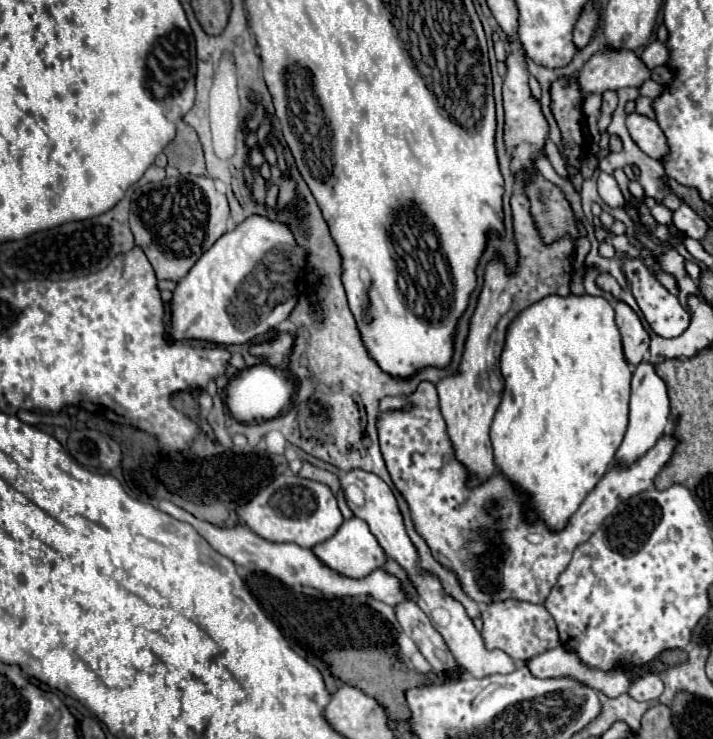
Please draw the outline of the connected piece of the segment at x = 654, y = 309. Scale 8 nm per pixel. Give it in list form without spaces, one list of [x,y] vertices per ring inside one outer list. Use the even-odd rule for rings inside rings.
[[[637,257],[637,259],[625,261],[623,269],[625,269],[625,275],[627,275],[629,283],[631,283],[631,293],[633,293],[635,301],[637,301],[637,305],[641,307],[641,311],[643,311],[643,315],[645,315],[649,327],[651,327],[657,335],[663,335],[663,337],[677,337],[677,335],[681,335],[681,333],[687,329],[687,325],[689,325],[689,313],[687,313],[685,307],[679,303],[679,299],[677,299],[673,293],[669,293],[669,291],[651,275],[651,271],[647,269],[647,265],[645,265],[643,259]]]

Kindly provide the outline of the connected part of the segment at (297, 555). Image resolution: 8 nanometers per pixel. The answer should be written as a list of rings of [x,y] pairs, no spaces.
[[[159,501],[159,509],[167,515],[171,515],[173,519],[179,519],[179,521],[185,521],[189,525],[193,525],[197,529],[197,533],[217,551],[221,553],[223,557],[231,559],[235,565],[239,567],[245,567],[245,569],[253,569],[253,571],[265,571],[269,575],[273,575],[275,579],[283,581],[285,585],[293,587],[293,585],[307,585],[307,587],[313,587],[313,589],[321,589],[323,593],[329,593],[329,595],[351,595],[351,597],[365,597],[365,595],[371,595],[391,607],[395,607],[399,601],[407,599],[409,595],[405,595],[399,587],[399,581],[391,575],[387,575],[385,571],[377,569],[373,571],[371,575],[367,575],[365,579],[349,579],[349,577],[343,577],[343,575],[337,575],[335,571],[331,571],[329,567],[325,567],[315,555],[311,549],[303,549],[295,543],[271,543],[271,541],[265,541],[261,539],[259,535],[255,535],[253,531],[249,531],[249,527],[245,525],[235,525],[235,527],[215,527],[207,521],[201,521],[201,519],[195,519],[191,513],[183,511],[181,507],[173,505],[171,501]]]

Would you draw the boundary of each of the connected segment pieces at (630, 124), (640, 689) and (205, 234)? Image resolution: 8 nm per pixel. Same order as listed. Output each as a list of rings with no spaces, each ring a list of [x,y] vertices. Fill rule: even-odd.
[[[632,112],[626,117],[626,126],[631,139],[649,157],[661,159],[661,157],[665,157],[669,153],[667,139],[665,139],[665,135],[659,129],[655,119],[651,119],[647,115],[639,115],[639,113]]]
[[[649,673],[645,677],[639,677],[635,683],[631,683],[629,687],[629,695],[635,699],[635,701],[657,701],[663,693],[663,681]]]
[[[179,175],[179,177],[167,177],[167,179],[163,179],[163,181],[159,181],[159,183],[147,183],[147,185],[143,185],[143,187],[139,187],[139,189],[135,189],[135,193],[133,193],[133,197],[131,197],[131,215],[129,215],[129,225],[131,225],[131,231],[133,231],[133,235],[135,235],[135,245],[137,247],[141,247],[143,249],[143,253],[147,255],[147,259],[149,259],[149,263],[153,265],[153,271],[155,271],[155,277],[157,279],[169,279],[169,281],[179,281],[181,277],[185,277],[187,275],[187,271],[193,267],[193,263],[227,231],[225,229],[225,225],[227,225],[227,219],[229,219],[229,205],[227,205],[227,197],[223,195],[223,193],[219,193],[217,189],[215,189],[215,183],[213,183],[213,179],[207,179],[207,177],[199,177],[199,175]]]

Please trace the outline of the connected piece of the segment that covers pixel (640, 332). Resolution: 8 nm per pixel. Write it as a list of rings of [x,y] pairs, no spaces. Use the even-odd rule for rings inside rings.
[[[617,303],[615,305],[615,315],[617,315],[617,327],[621,331],[623,339],[623,351],[627,363],[639,365],[649,351],[649,335],[641,325],[639,315],[627,305],[627,303]]]

